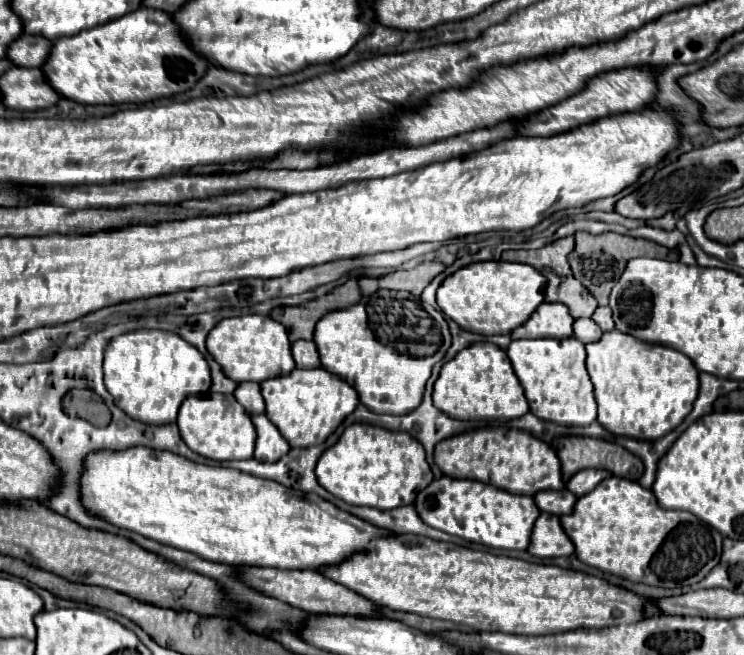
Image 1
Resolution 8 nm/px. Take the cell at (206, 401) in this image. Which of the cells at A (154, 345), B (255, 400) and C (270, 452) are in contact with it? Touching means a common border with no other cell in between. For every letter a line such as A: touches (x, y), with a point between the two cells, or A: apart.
A: touches (185, 398)
B: touches (241, 405)
C: touches (256, 435)

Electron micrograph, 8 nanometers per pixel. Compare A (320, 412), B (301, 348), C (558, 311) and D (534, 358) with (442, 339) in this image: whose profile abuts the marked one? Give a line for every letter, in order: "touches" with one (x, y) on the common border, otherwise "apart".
A: touches (343, 380)
B: touches (317, 352)
C: apart
D: apart

